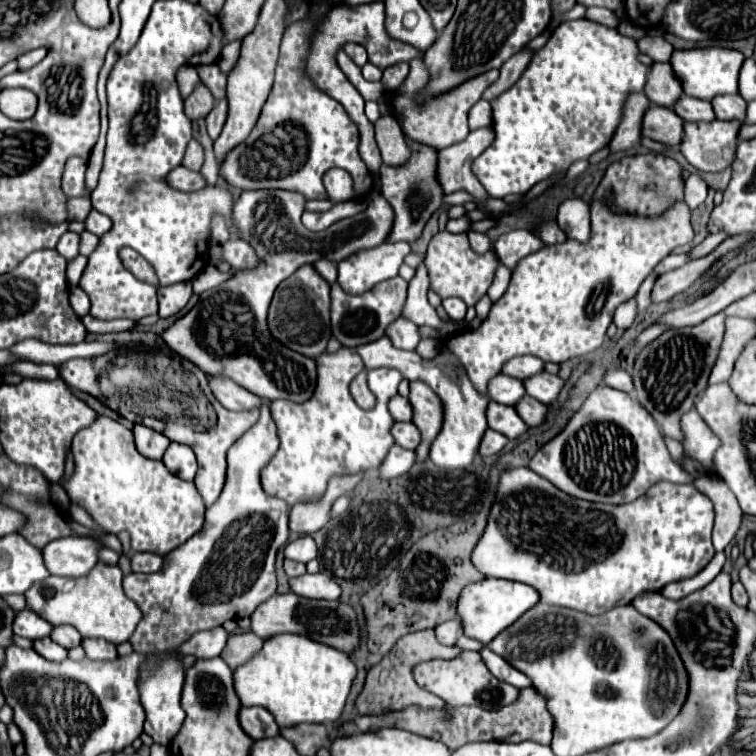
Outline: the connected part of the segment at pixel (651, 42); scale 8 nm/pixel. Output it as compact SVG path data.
M645 35L641 41L637 41L641 53L649 55L653 61L669 61L673 55L673 45L667 43L663 37Z

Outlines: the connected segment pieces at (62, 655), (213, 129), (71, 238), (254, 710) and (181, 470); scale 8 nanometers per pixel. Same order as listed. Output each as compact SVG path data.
M49 637L35 641L35 651L37 651L39 655L43 655L45 659L55 661L55 663L61 663L61 661L67 659L67 649L61 647L61 645L57 645L57 643L51 641Z
M219 99L215 103L215 107L211 109L211 113L205 117L205 123L207 123L207 133L209 137L215 141L223 129L227 121L227 99Z
M67 231L67 233L59 239L59 243L57 243L57 251L59 251L67 261L71 261L71 259L75 259L75 257L79 255L79 241L81 241L81 237L79 237L77 233Z
M241 707L239 723L245 729L245 733L249 737L253 737L255 741L281 735L281 729L279 729L275 717L263 707Z
M181 443L169 445L169 449L163 455L163 463L173 475L177 475L185 481L193 481L193 477L197 473L197 459L195 459L193 449L185 447Z

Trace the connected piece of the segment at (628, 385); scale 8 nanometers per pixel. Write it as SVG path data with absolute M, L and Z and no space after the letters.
M609 371L603 381L605 381L605 385L609 385L609 387L613 387L613 389L619 389L619 391L629 393L631 397L635 395L633 377L631 377L627 371Z

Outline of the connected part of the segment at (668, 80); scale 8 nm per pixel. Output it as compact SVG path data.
M655 63L649 69L645 95L649 97L651 103L661 105L661 107L673 107L675 101L683 95L681 83L675 77L669 63Z

